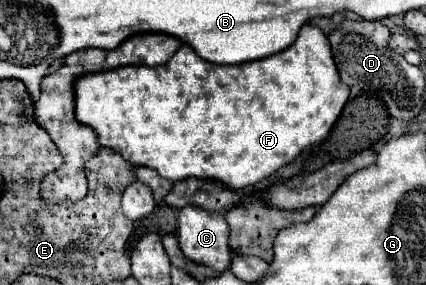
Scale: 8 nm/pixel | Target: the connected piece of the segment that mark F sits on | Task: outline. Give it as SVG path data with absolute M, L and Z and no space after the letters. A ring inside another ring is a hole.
M307 23L307 25L301 27L297 41L291 47L287 47L285 51L279 51L275 55L269 55L269 57L263 57L263 59L257 59L257 61L249 61L249 63L243 63L243 65L215 65L215 63L207 63L189 45L181 45L179 51L167 63L157 65L157 67L127 65L127 67L119 67L119 69L111 69L111 71L101 71L101 73L87 73L75 85L75 117L81 123L85 123L85 125L89 125L89 127L93 127L97 131L99 143L103 147L115 149L131 165L151 167L151 169L159 171L159 175L169 179L169 181L179 181L179 179L187 179L187 177L219 179L227 187L243 191L247 187L253 187L259 181L269 179L283 165L287 165L295 157L299 157L303 149L321 143L327 137L327 133L331 131L331 127L337 121L337 117L341 115L345 103L349 101L349 95L351 95L351 89L339 77L339 71L337 71L337 65L335 65L335 59L333 59L327 35L319 27L313 27L313 25Z

